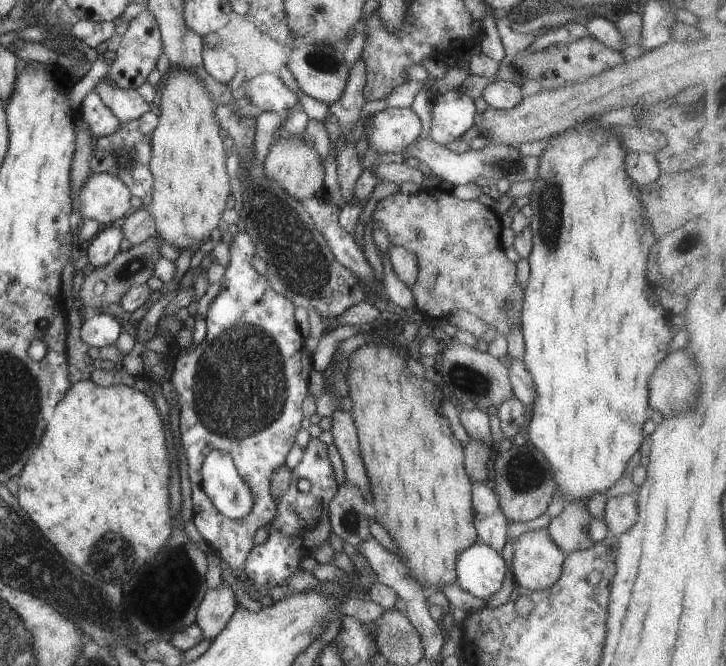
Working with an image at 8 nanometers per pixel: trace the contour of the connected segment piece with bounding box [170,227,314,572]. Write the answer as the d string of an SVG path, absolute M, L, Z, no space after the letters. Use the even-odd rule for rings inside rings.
M243 227L234 229L233 233L234 238L229 245L231 254L230 264L228 264L228 268L225 268L226 272L224 273L224 276L222 276L222 280L220 282L220 291L213 299L212 303L210 303L205 318L207 326L207 330L205 332L206 336L198 346L190 350L187 349L176 357L172 375L170 376L170 382L172 382L172 386L174 386L176 394L178 394L178 404L180 404L180 419L178 428L180 428L180 442L184 448L184 452L186 453L188 475L192 489L191 497L194 512L193 522L201 536L208 542L208 544L210 544L212 550L220 554L220 556L231 568L244 572L244 568L246 568L246 558L248 558L252 548L255 547L254 535L261 526L268 526L270 522L274 520L274 516L276 516L277 504L270 494L271 478L274 472L285 464L288 452L290 452L290 450L292 450L292 446L296 444L298 430L301 429L300 421L303 418L302 402L304 402L304 400L306 400L306 396L308 396L309 381L314 377L314 370L313 355L306 349L306 342L304 342L302 332L300 332L300 326L298 326L298 323L294 318L294 304L292 304L286 296L278 294L278 292L270 286L266 275L261 275L252 266L252 260L254 259L254 256L256 256L256 246L254 246L254 240L250 238L250 234L248 234ZM212 451L227 452L232 457L238 474L245 479L246 484L248 484L248 488L250 488L250 492L252 492L252 496L254 496L254 506L252 506L252 510L248 512L248 516L238 517L236 520L226 518L226 516L224 516L214 506L214 504L212 504L212 500L208 498L206 491L202 488L202 473L200 472L200 467L202 466L206 456L208 456Z

